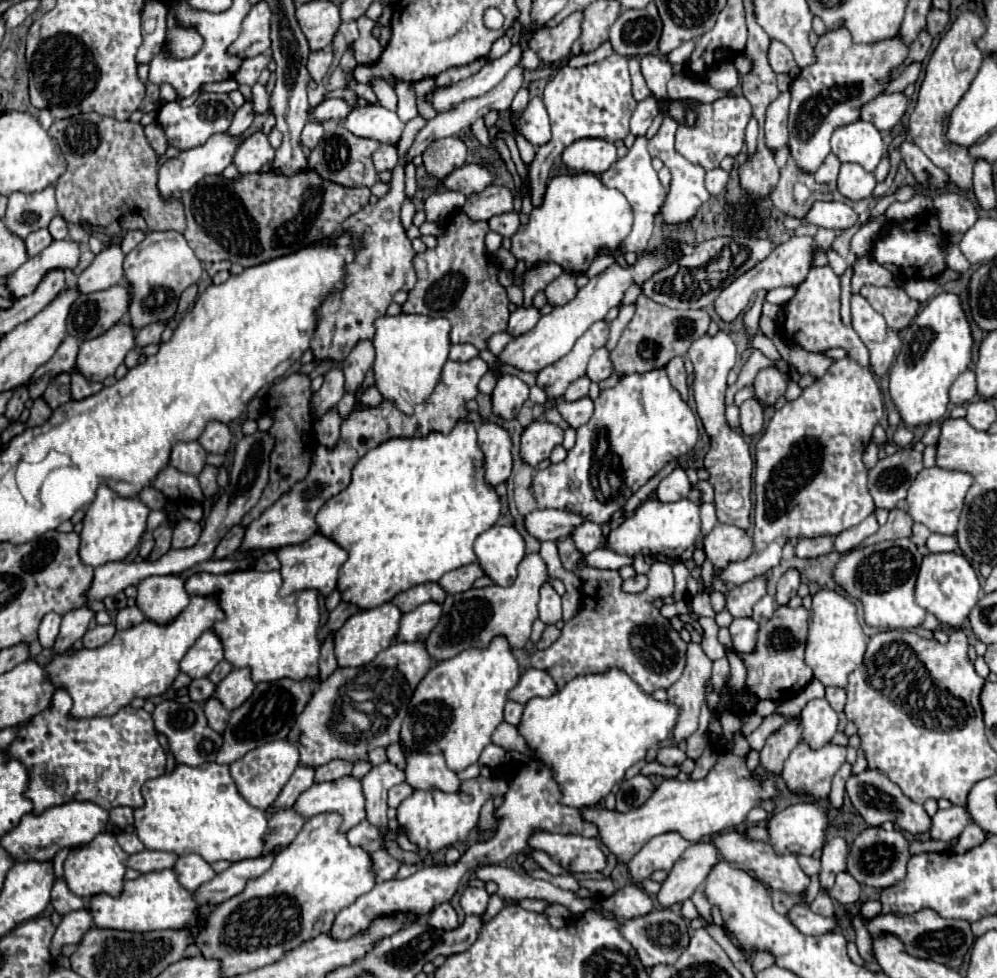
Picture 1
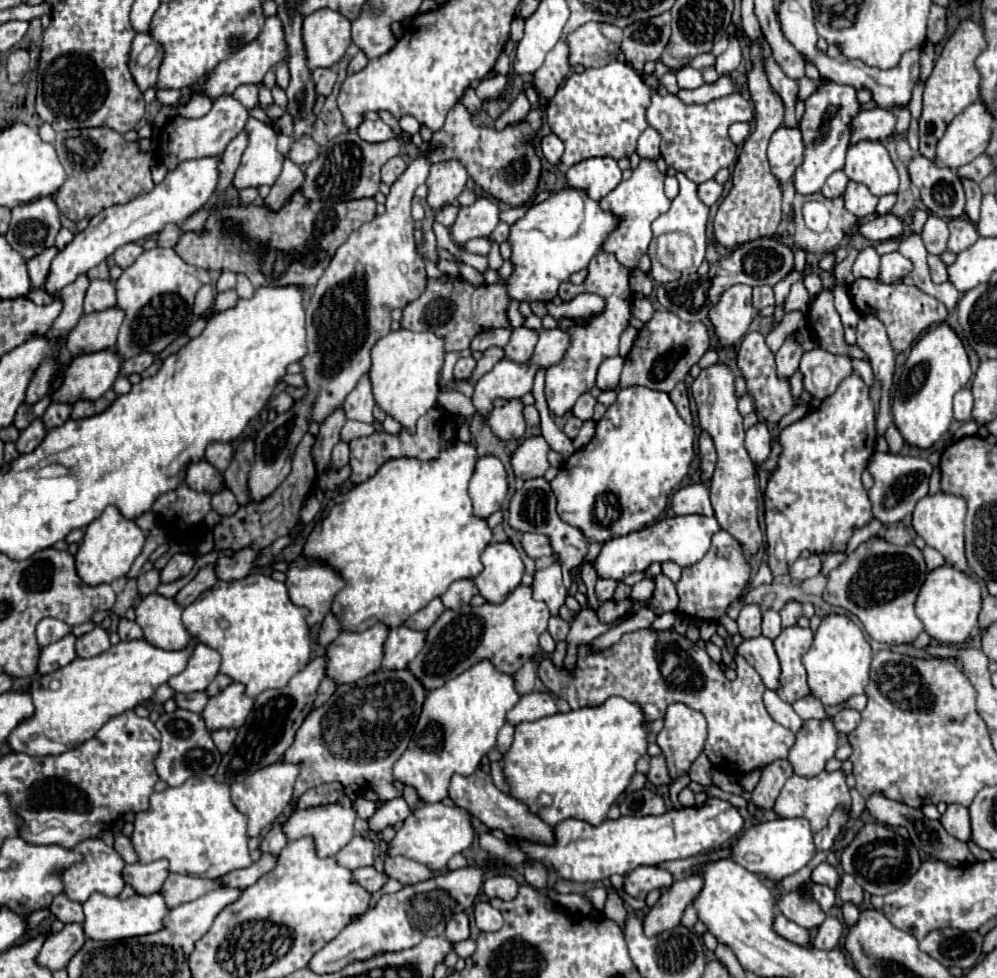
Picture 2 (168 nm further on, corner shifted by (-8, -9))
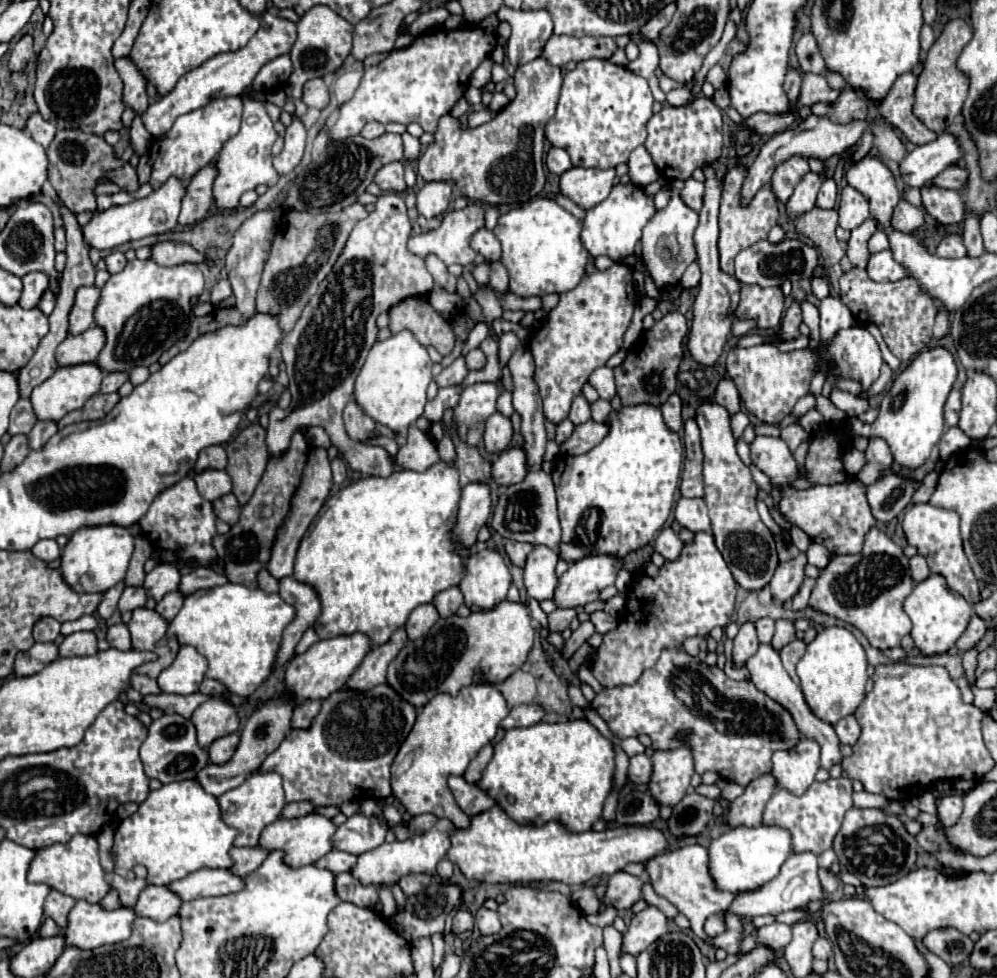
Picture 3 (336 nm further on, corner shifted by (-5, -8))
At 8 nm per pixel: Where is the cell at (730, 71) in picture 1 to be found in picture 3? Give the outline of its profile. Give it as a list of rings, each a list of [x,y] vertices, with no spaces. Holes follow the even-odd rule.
[[[674,88],[674,90],[670,90],[666,94],[666,100],[672,106],[682,106],[684,102],[688,102],[688,98],[690,98],[690,90],[688,88]]]

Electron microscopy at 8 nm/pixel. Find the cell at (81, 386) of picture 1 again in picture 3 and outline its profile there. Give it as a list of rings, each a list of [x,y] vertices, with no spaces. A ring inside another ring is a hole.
[[[114,392],[114,394],[96,394],[92,396],[84,408],[80,410],[74,410],[70,414],[66,414],[60,422],[58,422],[58,430],[62,430],[64,426],[68,424],[74,424],[74,422],[82,422],[82,420],[100,420],[104,418],[116,404],[118,404],[120,396]]]

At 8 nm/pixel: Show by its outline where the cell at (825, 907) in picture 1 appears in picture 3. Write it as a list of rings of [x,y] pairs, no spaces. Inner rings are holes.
[[[820,936],[816,942],[814,942],[814,958],[820,958],[820,960],[828,960],[832,956],[832,942],[828,942],[826,936]]]

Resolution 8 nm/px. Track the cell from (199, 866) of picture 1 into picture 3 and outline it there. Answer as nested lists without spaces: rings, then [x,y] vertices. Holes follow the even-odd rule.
[[[146,886],[134,906],[134,912],[138,916],[164,922],[178,914],[180,904],[180,898],[176,898],[176,894],[172,894],[166,886]]]

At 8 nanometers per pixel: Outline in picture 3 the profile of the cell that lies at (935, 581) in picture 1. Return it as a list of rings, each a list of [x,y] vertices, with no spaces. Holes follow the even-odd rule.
[[[930,576],[914,586],[912,594],[904,602],[904,612],[912,620],[910,636],[916,648],[922,654],[932,656],[932,654],[944,654],[950,648],[954,648],[956,640],[962,636],[962,632],[968,626],[970,616],[974,614],[974,606],[968,604],[964,598],[960,598],[960,594],[950,590],[942,576]]]

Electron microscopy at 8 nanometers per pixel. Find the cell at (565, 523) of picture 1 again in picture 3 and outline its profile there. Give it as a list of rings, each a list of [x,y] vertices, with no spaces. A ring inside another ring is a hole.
[[[506,540],[504,548],[506,548],[506,554],[508,554],[510,562],[514,566],[520,566],[520,568],[524,566],[524,558],[528,556],[528,550],[532,550],[530,544],[526,544],[526,542],[512,542],[512,540]]]

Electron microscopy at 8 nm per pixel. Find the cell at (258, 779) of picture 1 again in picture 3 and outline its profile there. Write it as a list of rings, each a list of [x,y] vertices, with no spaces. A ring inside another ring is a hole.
[[[276,772],[252,774],[238,788],[232,788],[232,790],[228,790],[228,794],[222,794],[218,798],[218,804],[220,804],[222,820],[230,828],[238,830],[234,846],[256,846],[258,838],[260,838],[260,832],[280,816],[280,810],[286,804],[284,790],[282,790],[282,778]]]

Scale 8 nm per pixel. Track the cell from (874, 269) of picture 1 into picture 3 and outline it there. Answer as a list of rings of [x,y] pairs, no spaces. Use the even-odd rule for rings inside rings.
[[[868,218],[866,222],[862,222],[858,228],[852,230],[852,236],[848,240],[848,258],[852,262],[852,266],[856,268],[866,268],[870,252],[868,252],[868,240],[870,236],[876,232],[876,222],[872,222],[872,218]]]

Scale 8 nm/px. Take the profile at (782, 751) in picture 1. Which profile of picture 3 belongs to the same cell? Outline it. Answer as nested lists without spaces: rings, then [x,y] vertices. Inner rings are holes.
[[[768,774],[752,780],[746,786],[744,794],[740,798],[736,798],[730,804],[730,808],[724,812],[724,822],[730,828],[760,826],[762,824],[764,806],[770,800],[770,796],[774,794],[774,788],[776,788],[776,782]]]

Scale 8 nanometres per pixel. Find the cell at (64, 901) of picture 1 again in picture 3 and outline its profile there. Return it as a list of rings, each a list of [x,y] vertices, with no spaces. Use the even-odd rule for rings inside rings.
[[[50,890],[48,898],[46,898],[46,904],[44,904],[44,914],[48,918],[52,918],[60,928],[64,928],[68,910],[72,910],[74,904],[76,904],[74,898],[70,898],[66,894],[60,894],[58,890]]]

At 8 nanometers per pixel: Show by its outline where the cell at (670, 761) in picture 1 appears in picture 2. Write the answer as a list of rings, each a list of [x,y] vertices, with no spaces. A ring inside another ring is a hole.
[[[659,755],[659,757],[651,757],[651,769],[649,769],[649,773],[647,773],[647,777],[649,777],[649,781],[653,783],[653,785],[669,785],[673,779],[671,779],[671,775],[669,775],[669,767],[667,767],[667,761],[665,761],[665,757],[663,755]]]

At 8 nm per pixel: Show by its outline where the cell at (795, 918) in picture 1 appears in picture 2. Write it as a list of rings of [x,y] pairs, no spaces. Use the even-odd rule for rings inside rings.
[[[777,913],[777,917],[775,917],[775,931],[779,931],[779,935],[783,935],[785,939],[791,939],[793,943],[799,943],[803,947],[811,943],[811,931],[789,921],[783,913]]]

